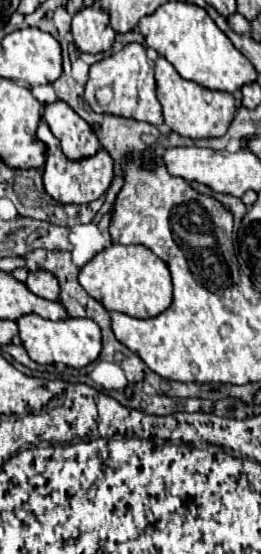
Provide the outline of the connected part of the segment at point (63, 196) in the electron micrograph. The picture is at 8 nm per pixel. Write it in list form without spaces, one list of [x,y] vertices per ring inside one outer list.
[[[46,121],[40,123],[36,137],[48,145],[48,155],[46,155],[46,165],[44,165],[44,187],[50,193],[50,197],[54,197],[56,201],[62,201],[62,203],[78,205],[78,203],[90,203],[106,193],[106,189],[112,181],[112,159],[108,157],[108,153],[104,149],[100,149],[94,157],[88,157],[82,161],[70,161],[62,153],[58,139],[52,135]]]

